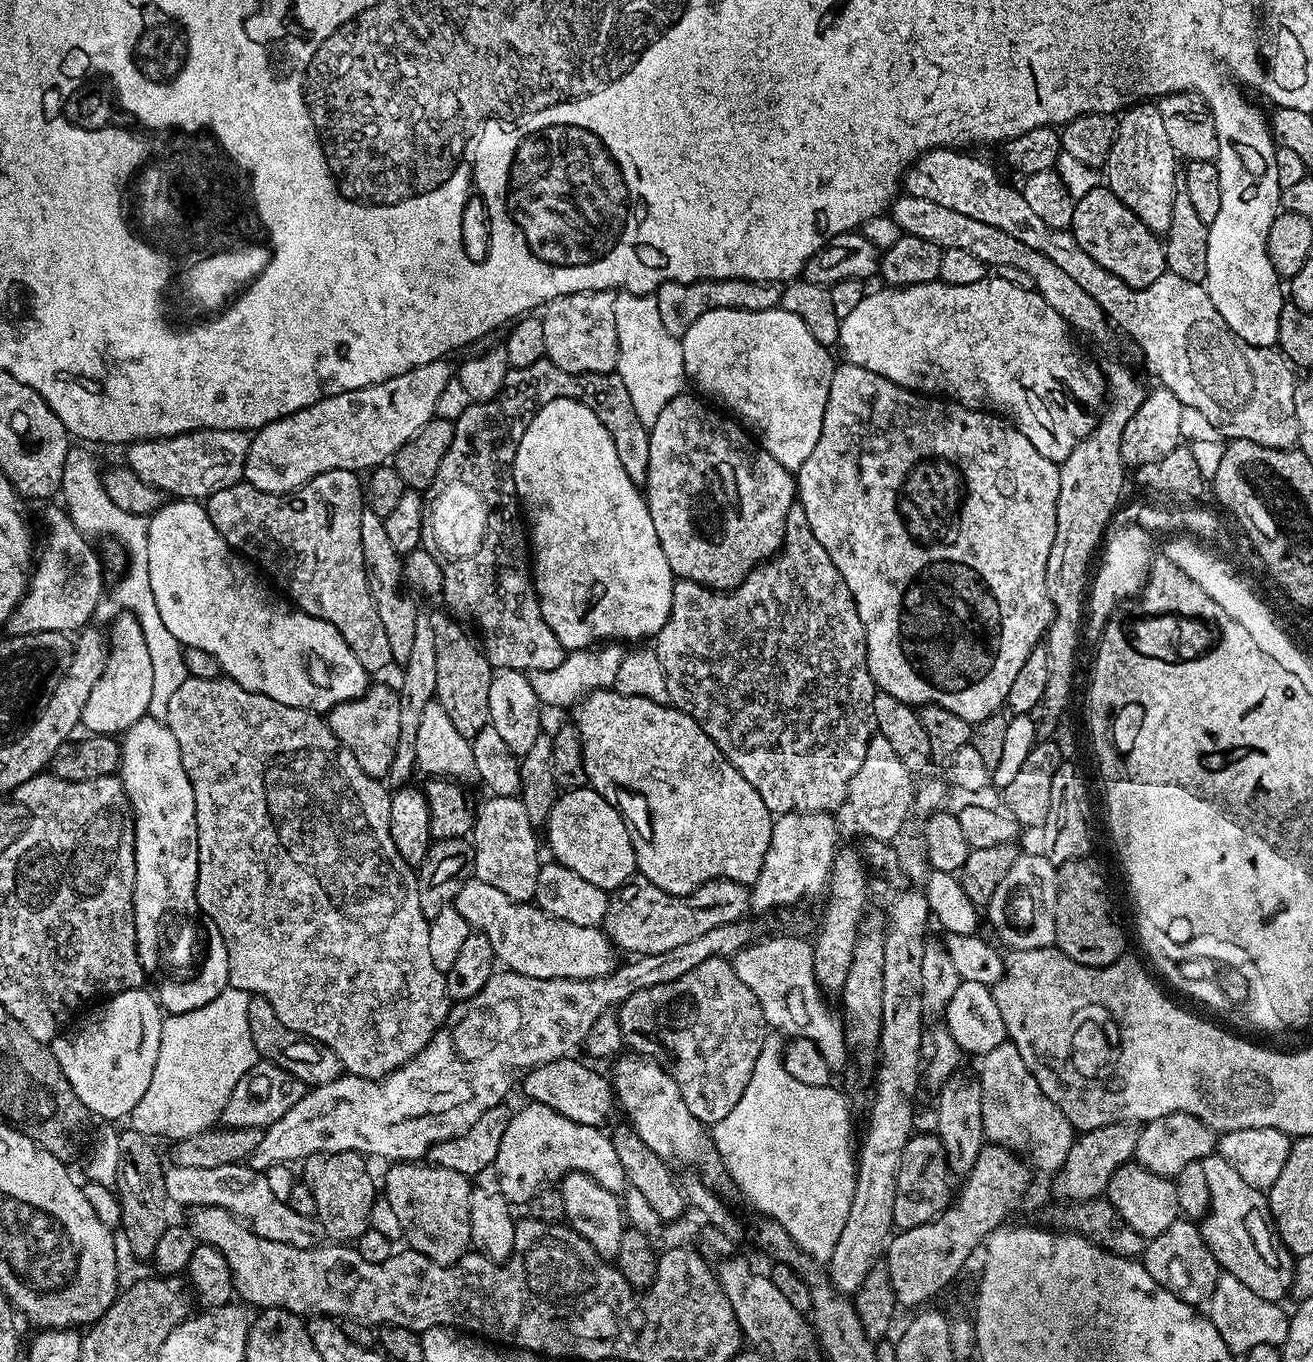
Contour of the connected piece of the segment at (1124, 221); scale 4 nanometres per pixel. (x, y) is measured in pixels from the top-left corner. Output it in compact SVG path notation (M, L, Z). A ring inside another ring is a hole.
M1107 186L1090 190L1074 205L1071 234L1098 266L1131 288L1145 288L1164 275L1166 265L1161 237L1151 232Z

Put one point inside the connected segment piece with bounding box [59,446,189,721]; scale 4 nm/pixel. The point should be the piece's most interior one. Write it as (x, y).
(82, 488)

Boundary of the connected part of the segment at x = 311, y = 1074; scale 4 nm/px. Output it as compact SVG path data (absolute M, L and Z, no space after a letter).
M249 995L246 1018L250 1018L250 1038L254 1038L256 1055L261 1061L277 1064L282 1070L294 1074L294 1078L301 1080L305 1086L334 1082L342 1075L338 1054L334 1054L334 1050L325 1044L298 1038L296 1033L282 1026L274 1014L274 1006L270 1006L266 997Z

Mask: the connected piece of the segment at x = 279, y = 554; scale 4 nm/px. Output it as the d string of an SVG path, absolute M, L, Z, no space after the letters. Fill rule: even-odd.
M326 470L292 492L267 492L241 482L208 497L206 507L224 541L268 571L276 579L275 587L299 611L330 622L367 672L376 674L393 663L390 641L374 610L364 569L362 514L366 501L357 473Z

